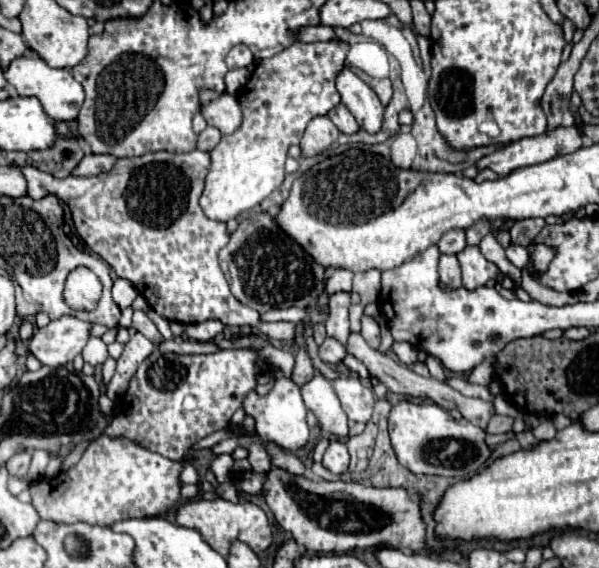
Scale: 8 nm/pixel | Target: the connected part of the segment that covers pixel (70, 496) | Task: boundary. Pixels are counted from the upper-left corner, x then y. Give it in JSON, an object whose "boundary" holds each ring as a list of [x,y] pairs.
{"boundary":[[[98,436],[86,448],[84,456],[66,472],[54,476],[54,484],[40,480],[30,486],[32,506],[42,520],[60,524],[98,524],[112,526],[126,518],[144,518],[164,514],[180,500],[180,472],[184,464],[162,458],[126,438]]]}

